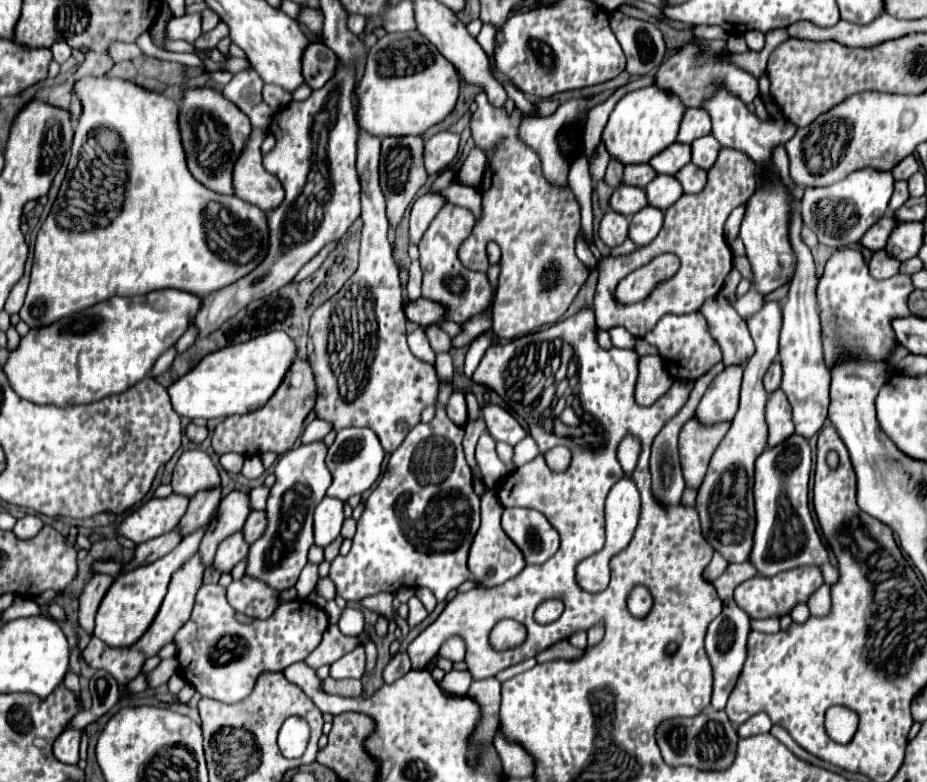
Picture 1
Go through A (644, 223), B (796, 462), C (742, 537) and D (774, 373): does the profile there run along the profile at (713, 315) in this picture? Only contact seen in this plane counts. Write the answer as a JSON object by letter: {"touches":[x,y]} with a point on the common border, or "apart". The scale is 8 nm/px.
{"A":"apart","B":"apart","C":{"touches":[752,339]},"D":"apart"}

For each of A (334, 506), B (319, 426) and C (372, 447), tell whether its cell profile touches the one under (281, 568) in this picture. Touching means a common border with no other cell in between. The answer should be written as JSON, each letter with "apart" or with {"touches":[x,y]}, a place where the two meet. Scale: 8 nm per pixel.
{"A":{"touches":[312,519]},"B":{"touches":[312,442]},"C":{"touches":[329,471]}}

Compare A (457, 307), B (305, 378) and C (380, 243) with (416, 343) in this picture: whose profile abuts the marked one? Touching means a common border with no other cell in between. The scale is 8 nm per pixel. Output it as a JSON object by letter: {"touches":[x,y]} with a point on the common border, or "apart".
{"A":"apart","B":"apart","C":{"touches":[414,356]}}

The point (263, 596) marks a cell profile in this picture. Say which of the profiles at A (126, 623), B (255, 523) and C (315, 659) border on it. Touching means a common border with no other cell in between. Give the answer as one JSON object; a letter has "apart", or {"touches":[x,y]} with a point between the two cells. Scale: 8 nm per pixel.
{"A":"apart","B":"apart","C":"apart"}

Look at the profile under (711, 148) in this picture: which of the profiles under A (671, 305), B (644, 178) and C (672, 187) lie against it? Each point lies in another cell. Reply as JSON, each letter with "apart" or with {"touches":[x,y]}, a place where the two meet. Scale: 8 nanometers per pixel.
{"A":{"touches":[715,159]},"B":"apart","C":"apart"}

